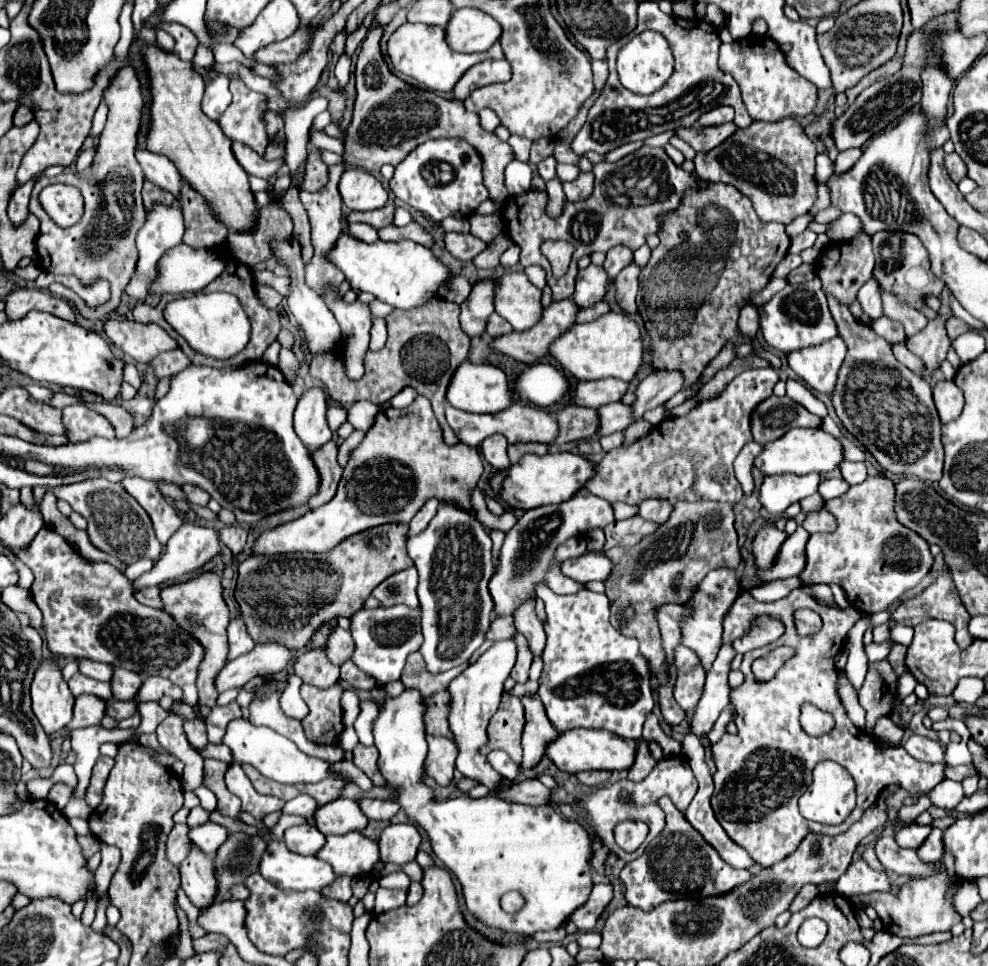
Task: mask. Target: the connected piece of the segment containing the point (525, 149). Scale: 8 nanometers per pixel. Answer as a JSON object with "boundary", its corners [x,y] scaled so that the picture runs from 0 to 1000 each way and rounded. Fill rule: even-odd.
{"boundary":[[[516,141],[514,149],[518,151],[518,155],[522,159],[522,166],[530,166],[530,168],[534,166],[534,157],[536,157],[536,151],[538,151],[536,145],[532,145],[530,141]]]}

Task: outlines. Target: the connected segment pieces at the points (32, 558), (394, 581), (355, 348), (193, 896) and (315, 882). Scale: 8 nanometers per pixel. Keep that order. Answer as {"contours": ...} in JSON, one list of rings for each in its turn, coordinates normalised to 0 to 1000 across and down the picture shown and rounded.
{"contours":[[[[45,545],[34,559],[30,561],[30,567],[6,567],[14,571],[32,592],[34,592],[34,605],[30,609],[34,625],[45,636],[45,650],[47,650],[47,663],[49,671],[55,679],[71,679],[71,681],[91,681],[105,687],[111,687],[115,692],[128,692],[144,702],[148,700],[164,700],[180,708],[186,716],[186,727],[192,731],[200,729],[200,687],[204,685],[204,667],[196,663],[184,648],[178,646],[170,634],[152,629],[146,625],[140,625],[134,617],[134,602],[119,592],[119,588],[105,584],[105,582],[89,582],[85,580],[61,553],[57,553],[53,547]]],[[[411,588],[407,592],[397,594],[391,598],[387,605],[379,609],[379,617],[385,621],[389,627],[399,627],[399,625],[413,625],[413,627],[423,627],[423,592],[421,588]]],[[[330,302],[330,315],[338,323],[346,340],[346,364],[348,364],[348,385],[352,393],[364,393],[368,389],[368,369],[372,364],[377,329],[374,321],[366,313],[348,315],[340,308],[340,302]]],[[[194,878],[192,886],[182,894],[184,919],[192,934],[202,942],[211,942],[221,928],[221,911],[217,907],[217,896],[213,886]]],[[[271,870],[269,882],[265,884],[265,894],[263,894],[263,905],[265,909],[273,911],[285,921],[326,921],[328,917],[336,915],[340,909],[334,894],[328,894],[320,886],[302,886],[289,878],[287,872],[281,870]]]]}

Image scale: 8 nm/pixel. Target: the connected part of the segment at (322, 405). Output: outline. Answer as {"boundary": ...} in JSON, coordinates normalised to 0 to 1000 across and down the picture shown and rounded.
{"boundary":[[[312,404],[302,414],[298,427],[298,445],[314,470],[318,470],[336,453],[336,447],[330,439],[330,424],[332,416],[326,404]]]}

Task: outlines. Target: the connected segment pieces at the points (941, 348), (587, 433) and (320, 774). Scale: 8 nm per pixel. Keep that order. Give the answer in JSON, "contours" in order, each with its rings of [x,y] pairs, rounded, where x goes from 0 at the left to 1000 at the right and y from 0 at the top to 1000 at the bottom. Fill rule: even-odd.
{"contours":[[[[949,327],[939,333],[939,337],[917,352],[917,358],[923,366],[927,366],[935,375],[935,383],[931,385],[933,391],[941,391],[945,383],[951,381],[951,377],[957,373],[957,364],[962,360],[962,352],[957,348],[955,333],[960,327]]],[[[573,418],[561,429],[561,435],[565,435],[565,451],[559,462],[599,453],[605,445],[605,429],[599,422]]],[[[241,743],[241,745],[235,745],[231,749],[231,756],[229,756],[229,762],[225,766],[237,781],[237,789],[245,791],[245,789],[251,789],[255,791],[257,795],[261,795],[261,799],[273,807],[279,807],[279,810],[285,810],[285,812],[300,812],[300,810],[324,810],[324,807],[330,807],[330,805],[340,805],[340,807],[348,807],[348,810],[354,810],[348,801],[342,801],[336,797],[336,791],[334,789],[328,789],[328,787],[322,787],[318,783],[310,783],[306,781],[298,768],[289,766],[287,762],[283,762],[281,758],[269,754],[269,752],[257,752],[253,749],[249,743]]]]}

